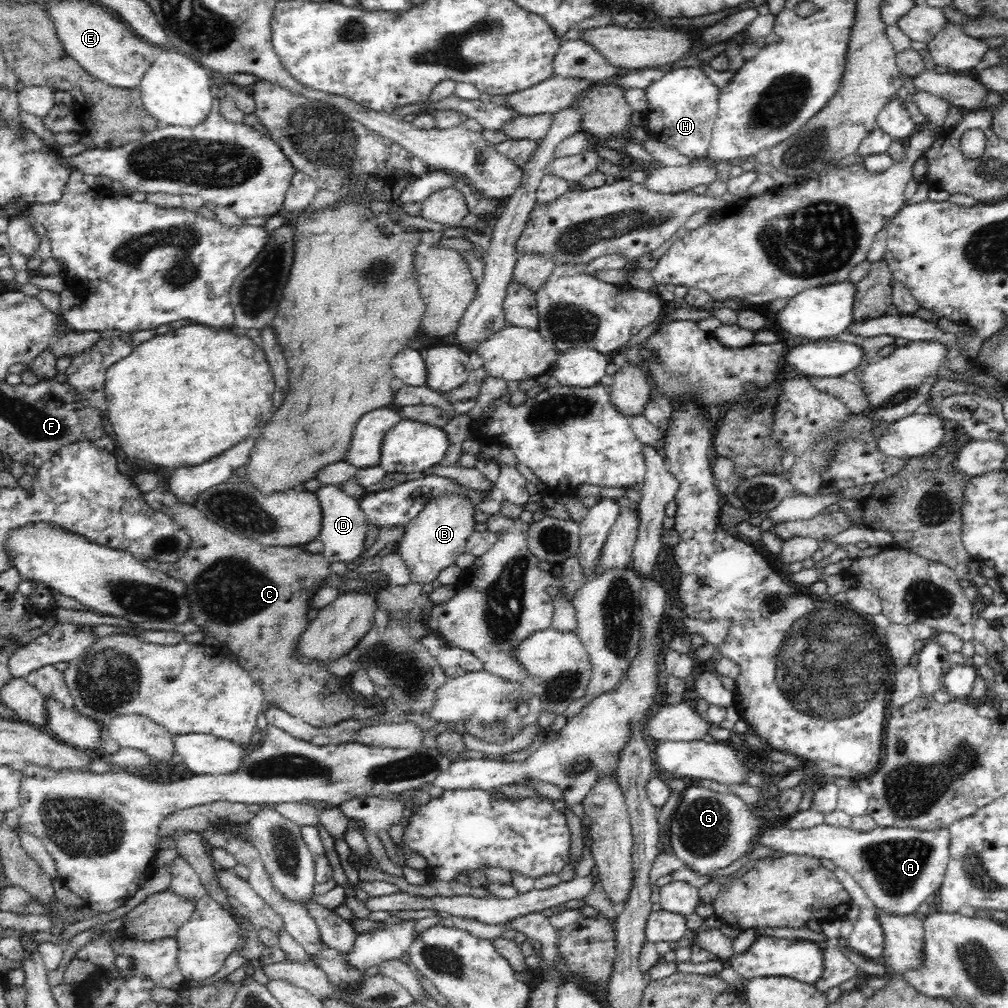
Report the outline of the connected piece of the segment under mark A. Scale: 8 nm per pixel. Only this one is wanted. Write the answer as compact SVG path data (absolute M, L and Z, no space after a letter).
M824 822L821 825L813 826L813 827L803 827L803 828L793 828L789 827L786 824L782 824L782 826L772 826L770 824L770 828L766 828L766 830L762 829L761 833L758 835L758 842L756 842L756 846L762 846L762 848L770 848L770 850L778 850L778 852L784 852L785 854L799 854L799 855L808 855L814 858L827 858L828 860L832 860L837 867L843 868L848 872L852 878L864 889L866 896L874 903L874 906L884 909L885 911L894 911L897 915L914 915L916 909L930 896L930 894L934 894L936 890L941 887L943 883L943 878L945 876L945 870L947 868L947 864L949 862L950 856L950 846L951 846L951 830L948 827L937 827L936 830L916 830L913 827L873 827L872 830L869 831L857 831L852 830L847 826L837 826L836 824L829 824L828 822Z

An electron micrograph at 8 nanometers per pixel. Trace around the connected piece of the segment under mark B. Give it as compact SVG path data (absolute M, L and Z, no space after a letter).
M437 497L431 501L405 528L405 535L396 552L409 570L412 582L419 585L436 580L442 569L466 553L466 542L475 532L475 504L465 497Z

